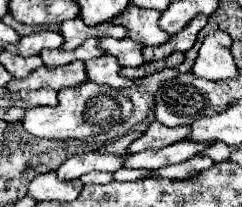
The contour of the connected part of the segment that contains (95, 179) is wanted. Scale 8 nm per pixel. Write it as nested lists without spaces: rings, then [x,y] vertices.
[[[91,172],[91,174],[85,174],[81,178],[81,182],[85,184],[107,184],[107,182],[113,182],[113,174],[109,172]]]

